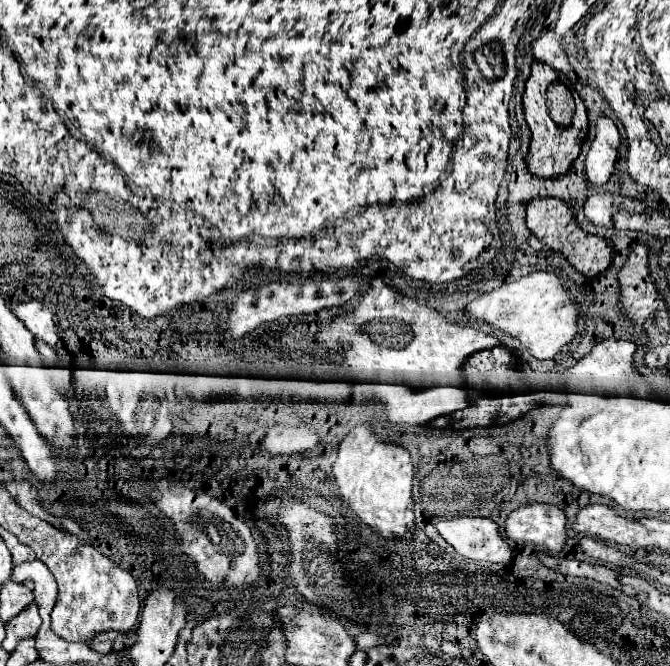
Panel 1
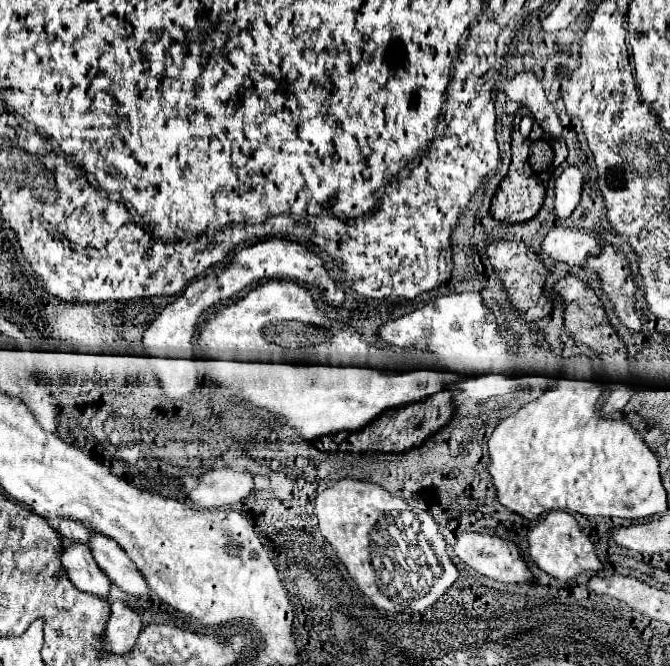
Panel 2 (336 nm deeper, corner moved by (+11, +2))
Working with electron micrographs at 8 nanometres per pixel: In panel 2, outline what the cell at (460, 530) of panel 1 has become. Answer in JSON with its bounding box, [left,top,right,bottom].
[454,533,532,585]

